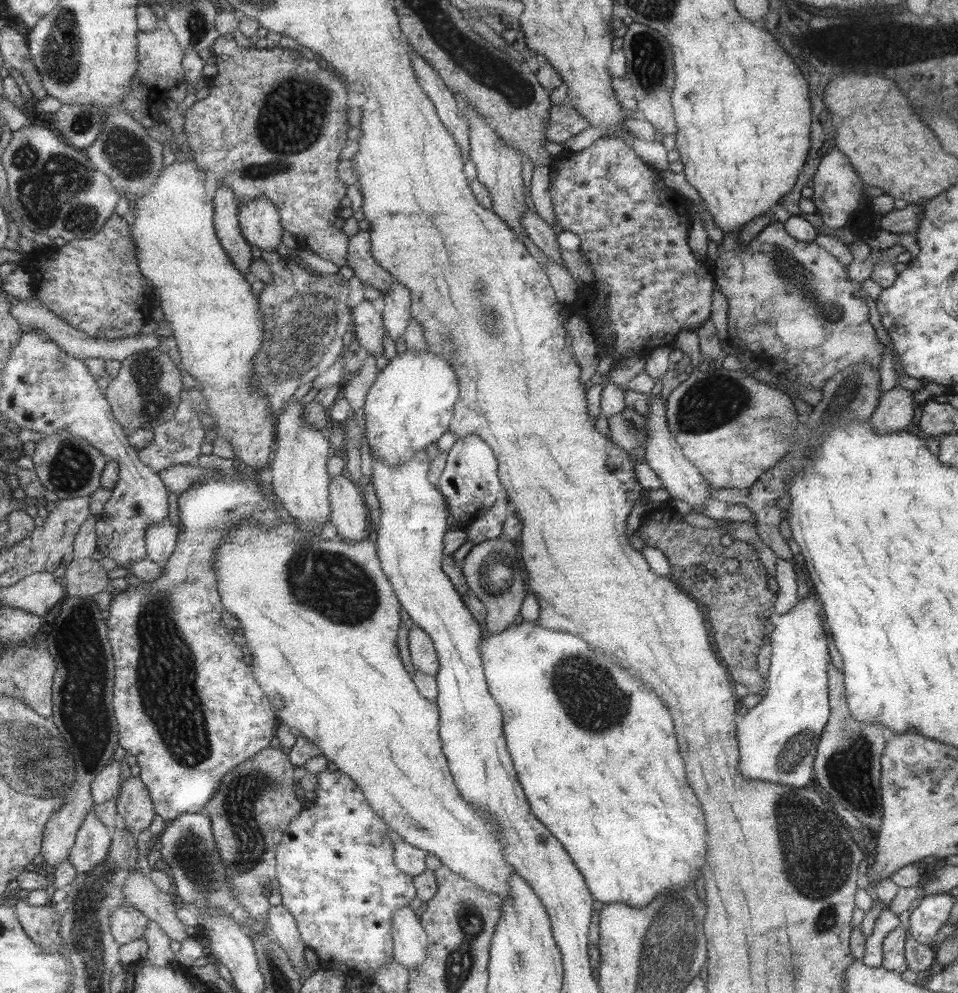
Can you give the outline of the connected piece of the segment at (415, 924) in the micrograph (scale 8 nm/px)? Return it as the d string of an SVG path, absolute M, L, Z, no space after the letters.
M408 906L397 908L392 914L392 956L408 971L427 958L426 934L415 913Z

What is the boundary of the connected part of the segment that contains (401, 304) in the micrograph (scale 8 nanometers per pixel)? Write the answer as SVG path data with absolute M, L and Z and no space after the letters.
M396 280L391 288L383 294L382 325L387 336L395 342L403 336L410 314L410 294L408 290Z

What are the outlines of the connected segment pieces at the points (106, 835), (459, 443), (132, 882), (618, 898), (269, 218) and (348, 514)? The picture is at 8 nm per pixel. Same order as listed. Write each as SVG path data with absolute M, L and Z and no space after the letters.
M92 808L85 817L79 840L71 854L79 873L89 872L104 863L112 845L112 837L113 830L97 818L97 812Z
M477 434L458 438L446 452L445 460L444 469L436 482L437 487L445 497L452 523L465 527L488 512L500 496L499 463L492 453L492 447Z
M139 867L132 868L132 870L130 870L130 877L124 886L124 893L128 898L127 903L131 903L133 906L136 906L139 910L141 910L141 912L143 912L143 914L145 914L145 916L148 916L151 921L158 922L161 925L161 928L163 928L163 930L169 935L169 938L172 938L172 940L182 943L184 940L187 940L190 937L196 937L187 934L187 926L185 926L178 917L178 909L177 906L175 906L175 902L173 902L173 897L167 893L164 893L153 882L151 875L147 875L146 877L145 875L143 876Z
M522 621L518 625L508 626L503 632L488 634L481 639L480 654L480 658L484 660L489 694L496 699L503 714L504 741L507 743L508 753L511 755L524 795L527 796L529 810L560 841L560 845L564 847L569 858L583 875L584 881L588 883L588 890L592 891L593 898L603 905L619 902L641 909L666 890L679 890L685 884L693 886L695 878L702 872L701 868L704 868L705 858L708 860L708 856L705 856L708 825L695 792L688 785L688 780L685 780L687 775L683 766L684 759L680 755L672 717L667 707L660 702L656 691L644 686L640 680L639 684L629 680L629 676L619 666L589 650L581 638L567 632L553 632L537 626L533 621Z
M263 197L253 198L240 207L242 233L250 246L273 252L281 242L280 215L273 203Z
M342 474L330 478L328 491L332 503L332 518L329 522L335 527L339 540L349 544L368 539L365 534L368 512L359 486Z

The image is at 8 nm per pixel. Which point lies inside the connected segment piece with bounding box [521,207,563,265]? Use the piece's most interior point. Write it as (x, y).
(539, 232)

